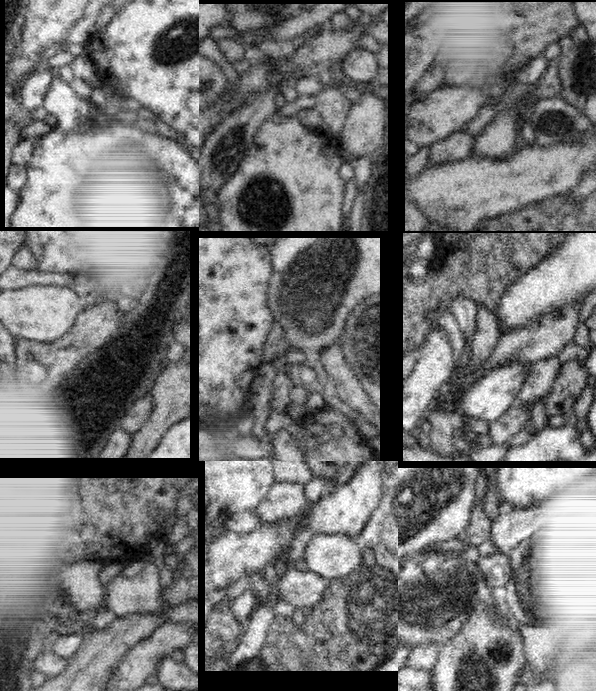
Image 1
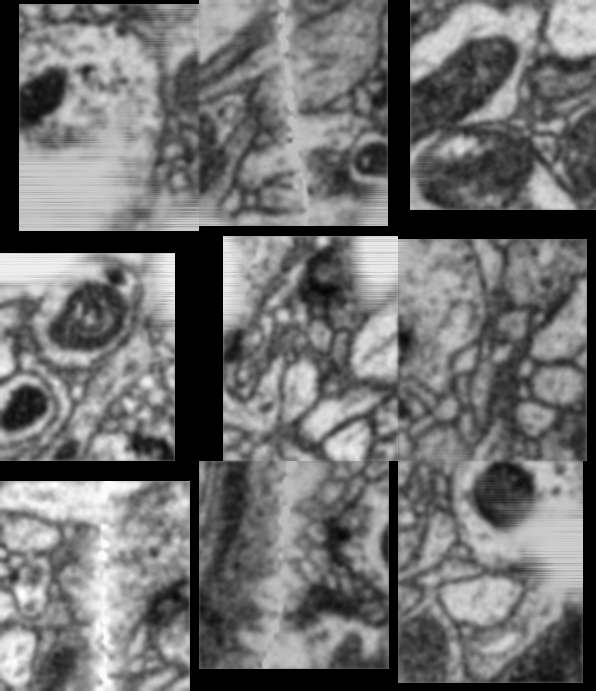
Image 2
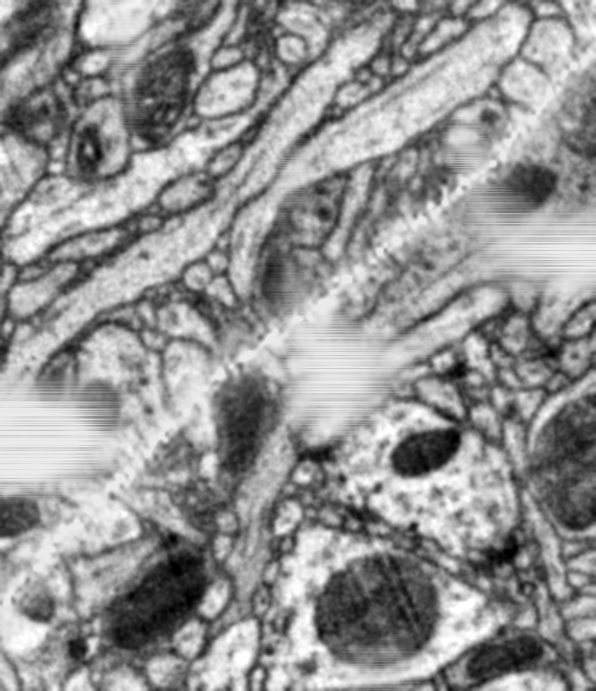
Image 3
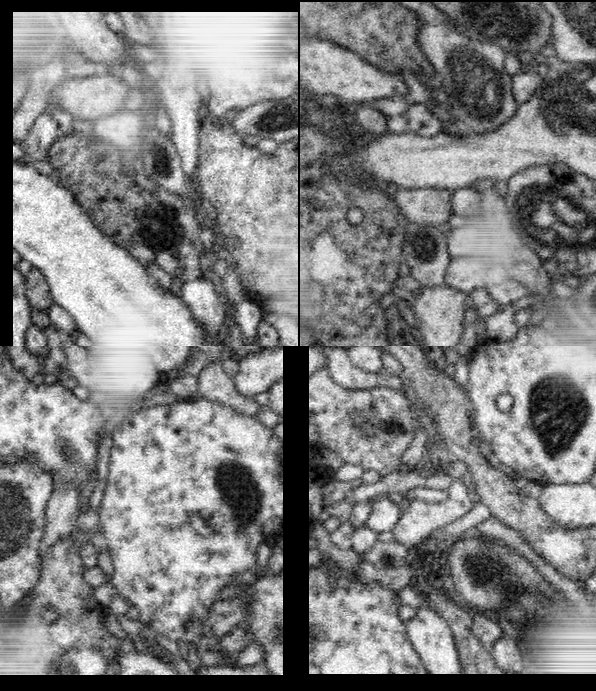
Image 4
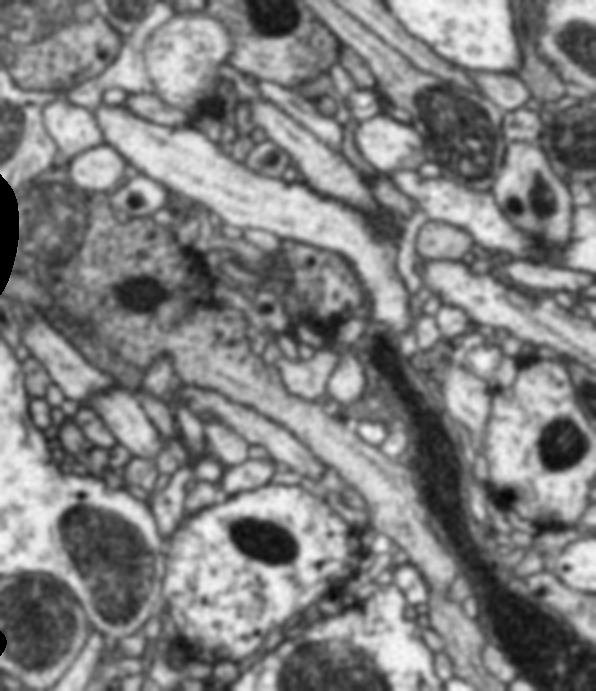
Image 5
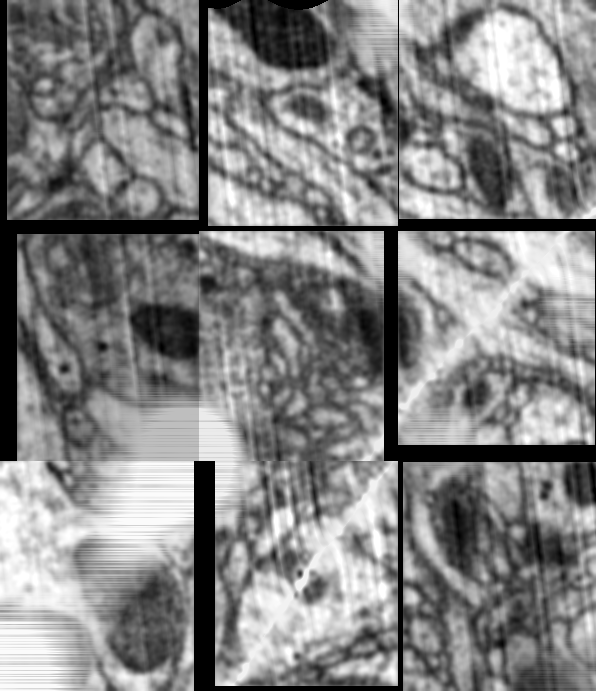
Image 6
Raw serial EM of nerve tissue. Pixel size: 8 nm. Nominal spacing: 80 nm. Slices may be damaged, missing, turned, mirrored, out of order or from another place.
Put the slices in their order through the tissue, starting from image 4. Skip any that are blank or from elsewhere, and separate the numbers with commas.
4, 2, 1, 5, 3, 6

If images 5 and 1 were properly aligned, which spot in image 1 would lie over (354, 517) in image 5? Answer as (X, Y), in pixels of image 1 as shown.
(94, 18)

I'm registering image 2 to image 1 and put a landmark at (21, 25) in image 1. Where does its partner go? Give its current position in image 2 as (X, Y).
(257, 529)

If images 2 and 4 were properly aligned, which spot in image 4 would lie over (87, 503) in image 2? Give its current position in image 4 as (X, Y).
(373, 174)

